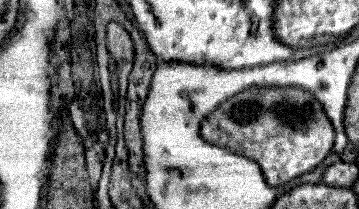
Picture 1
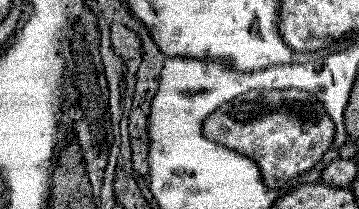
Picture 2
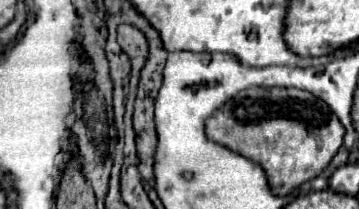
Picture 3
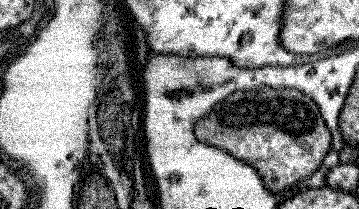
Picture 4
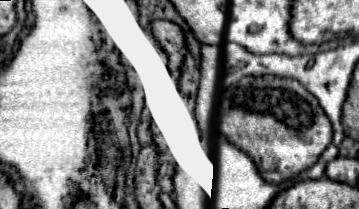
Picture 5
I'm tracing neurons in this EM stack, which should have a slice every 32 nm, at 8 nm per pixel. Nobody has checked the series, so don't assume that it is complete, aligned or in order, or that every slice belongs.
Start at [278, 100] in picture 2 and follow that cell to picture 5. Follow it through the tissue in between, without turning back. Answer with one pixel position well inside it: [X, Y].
[279, 123]

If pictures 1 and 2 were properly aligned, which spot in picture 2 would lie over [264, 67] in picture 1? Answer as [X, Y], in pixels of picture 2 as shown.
[264, 72]

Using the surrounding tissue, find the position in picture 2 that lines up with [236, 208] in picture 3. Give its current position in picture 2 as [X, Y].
[233, 203]

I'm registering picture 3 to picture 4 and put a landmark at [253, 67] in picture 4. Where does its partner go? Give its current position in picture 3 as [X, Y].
[263, 65]

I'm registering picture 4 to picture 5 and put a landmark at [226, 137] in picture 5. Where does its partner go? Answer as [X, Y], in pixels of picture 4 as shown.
[225, 150]

